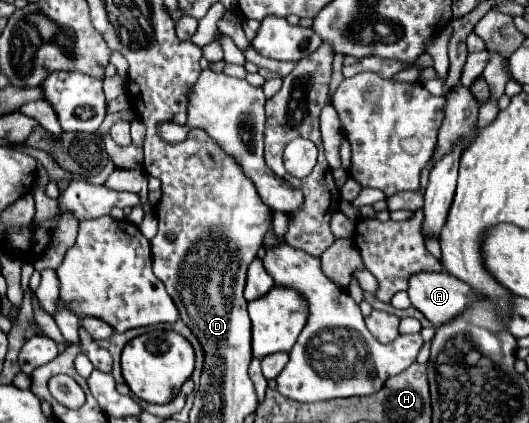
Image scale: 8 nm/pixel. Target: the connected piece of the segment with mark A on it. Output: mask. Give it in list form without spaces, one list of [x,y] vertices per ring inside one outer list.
[[[421,272],[409,278],[409,298],[413,302],[413,306],[437,328],[443,326],[447,322],[451,322],[451,318],[461,316],[469,304],[473,304],[475,300],[481,300],[481,296],[463,280],[451,276],[449,272]]]

